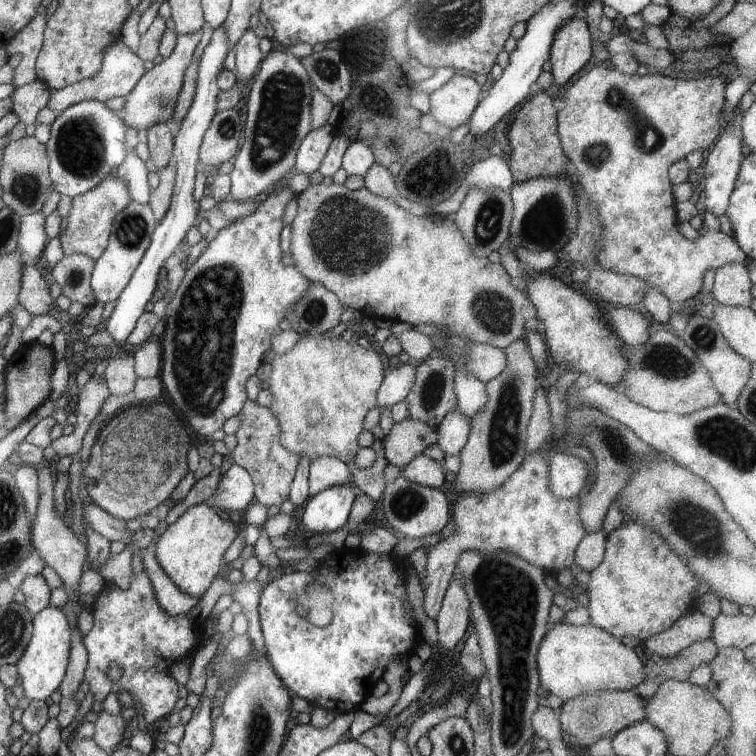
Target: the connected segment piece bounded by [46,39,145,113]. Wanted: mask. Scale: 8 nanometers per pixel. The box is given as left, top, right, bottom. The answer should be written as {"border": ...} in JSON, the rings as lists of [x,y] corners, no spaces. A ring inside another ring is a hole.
{"border":[[[120,39],[113,41],[104,48],[99,70],[93,76],[57,89],[56,92],[49,95],[46,107],[54,113],[58,113],[65,107],[84,100],[95,99],[105,101],[108,98],[113,98],[113,96],[126,96],[138,83],[144,71],[141,58],[137,57]]]}

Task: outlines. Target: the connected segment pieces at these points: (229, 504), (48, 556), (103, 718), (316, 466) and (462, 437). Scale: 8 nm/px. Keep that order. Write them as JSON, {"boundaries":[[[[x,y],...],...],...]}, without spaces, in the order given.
{"boundaries":[[[[233,463],[221,474],[215,492],[205,501],[219,510],[245,510],[254,500],[254,484],[247,470]]],[[[23,439],[15,448],[18,457],[24,464],[33,465],[36,469],[38,478],[38,503],[36,506],[36,513],[31,520],[31,534],[30,541],[33,551],[37,552],[42,558],[45,565],[52,568],[61,578],[62,587],[66,592],[73,590],[78,591],[79,577],[81,576],[81,566],[87,557],[86,546],[81,545],[76,535],[65,526],[63,517],[60,517],[53,506],[53,476],[49,473],[48,463],[43,458],[43,449],[39,446],[33,446]]],[[[102,710],[94,722],[94,734],[91,738],[100,749],[110,752],[125,735],[129,734],[125,724],[126,720],[119,713],[107,714]]],[[[322,456],[308,464],[308,496],[312,497],[325,487],[352,483],[346,464],[335,457]]],[[[453,408],[445,414],[436,428],[437,446],[444,452],[444,456],[459,454],[470,433],[470,418]]]]}

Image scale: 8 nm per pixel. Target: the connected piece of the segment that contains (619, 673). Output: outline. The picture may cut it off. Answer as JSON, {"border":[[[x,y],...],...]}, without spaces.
{"border":[[[557,623],[551,626],[541,639],[535,658],[541,686],[546,688],[548,694],[558,696],[563,701],[597,691],[626,691],[636,687],[644,677],[644,665],[632,648],[627,648],[622,640],[605,630],[591,625]]]}

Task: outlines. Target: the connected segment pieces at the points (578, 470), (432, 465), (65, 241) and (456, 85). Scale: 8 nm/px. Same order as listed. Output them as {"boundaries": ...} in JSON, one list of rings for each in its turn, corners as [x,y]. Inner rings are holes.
{"boundaries":[[[[551,452],[548,458],[548,487],[559,498],[578,494],[587,477],[585,462],[572,455]]],[[[419,453],[404,466],[400,474],[415,484],[437,489],[443,484],[445,471],[440,462]]],[[[109,173],[86,193],[72,197],[65,228],[58,234],[64,255],[81,253],[94,261],[106,247],[113,217],[129,204],[130,196],[125,183],[114,173]]],[[[455,73],[429,94],[429,115],[437,123],[456,128],[470,120],[479,102],[479,85],[470,74]]]]}

